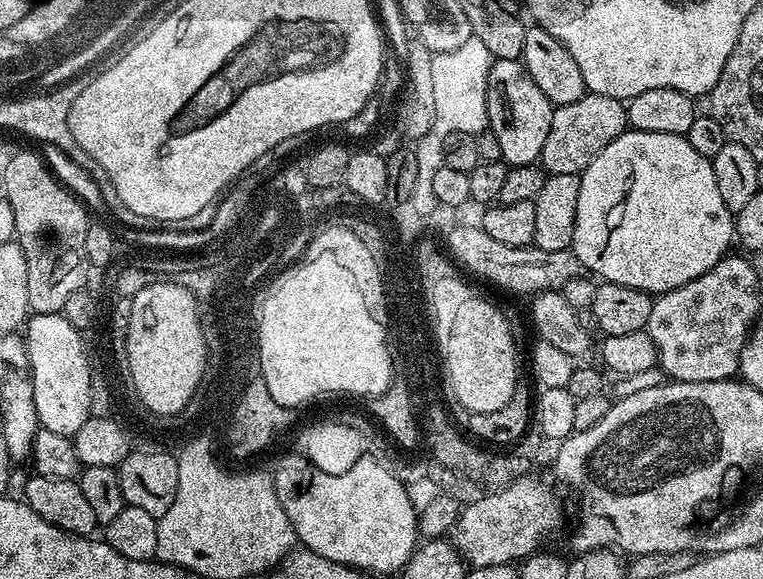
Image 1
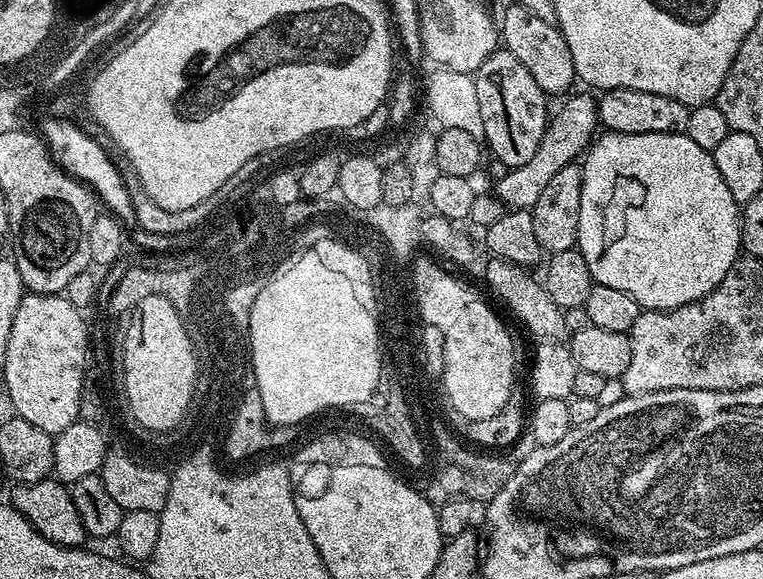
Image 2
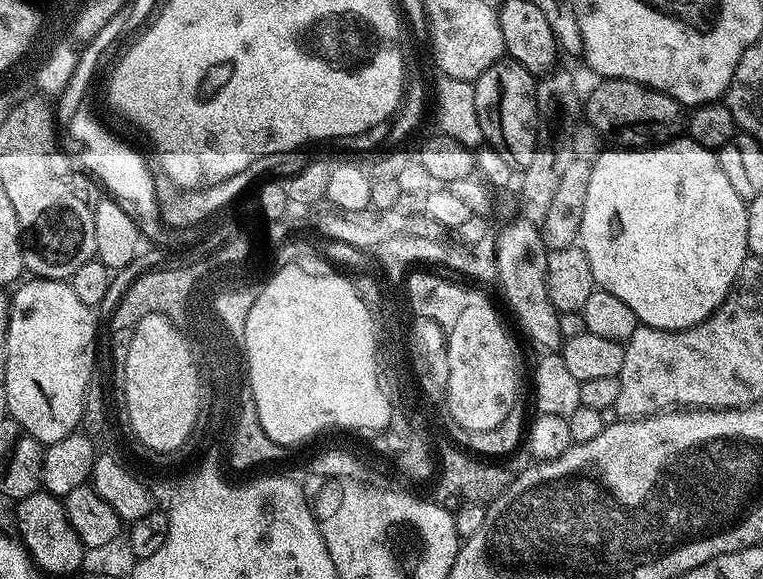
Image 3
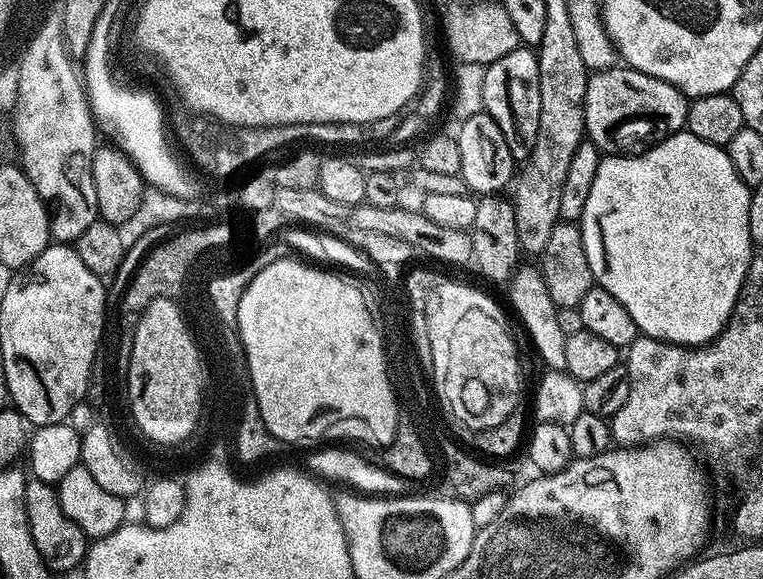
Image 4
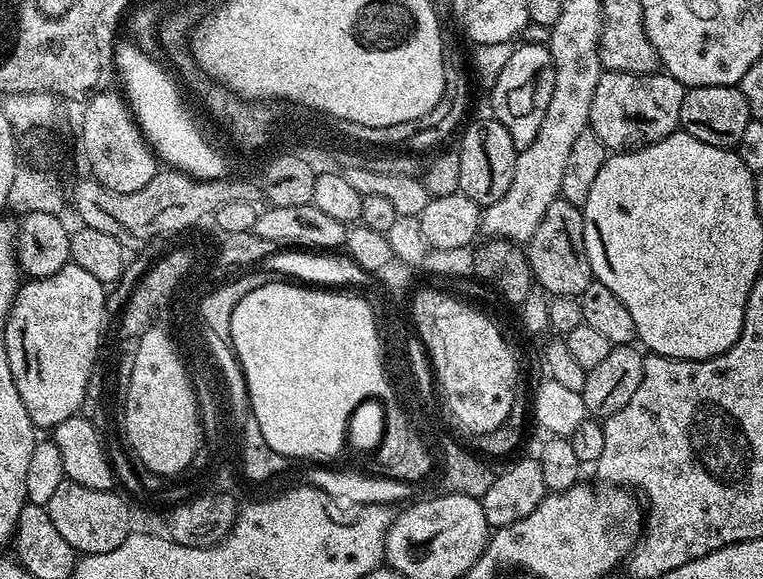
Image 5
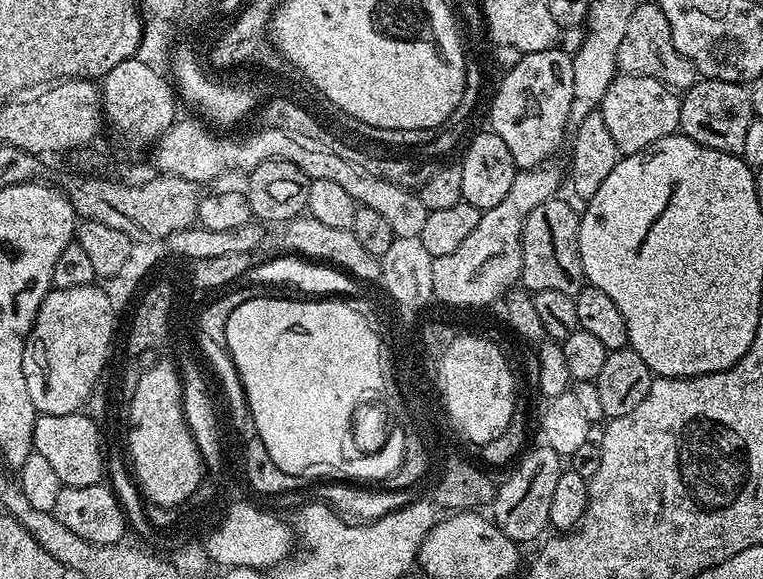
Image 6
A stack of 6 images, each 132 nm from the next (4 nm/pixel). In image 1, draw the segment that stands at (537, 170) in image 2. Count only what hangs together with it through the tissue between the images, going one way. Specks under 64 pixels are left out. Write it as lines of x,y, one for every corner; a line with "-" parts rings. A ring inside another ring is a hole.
588,92
578,102
553,107
550,134
546,134
546,146
542,146
538,164
548,176
574,174
579,176
584,167
614,138
628,128
628,109
625,101
606,98
602,94

